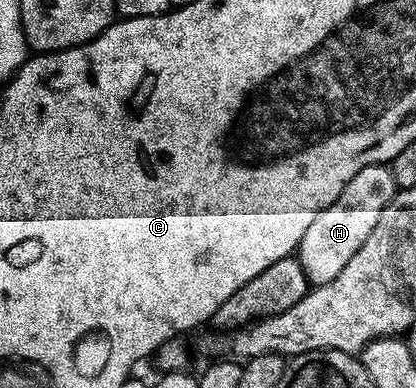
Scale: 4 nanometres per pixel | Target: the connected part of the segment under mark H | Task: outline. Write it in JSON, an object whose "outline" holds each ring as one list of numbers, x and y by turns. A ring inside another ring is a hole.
{"outline":[[369,165,346,184,342,194,327,209,312,219,296,250,302,273,311,286,332,283,332,279,344,271,348,259,352,259,352,255,364,245,364,239,372,233,380,211,394,198,395,192,396,186,389,168,386,165]]}

